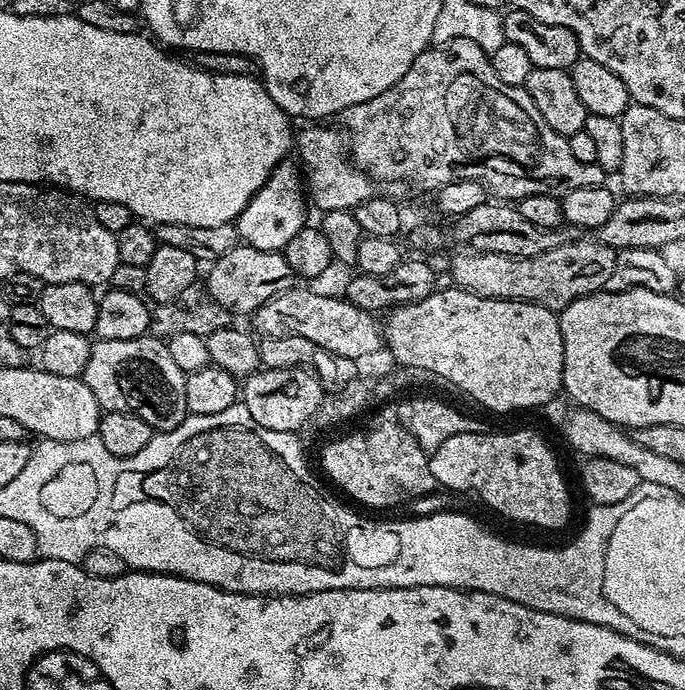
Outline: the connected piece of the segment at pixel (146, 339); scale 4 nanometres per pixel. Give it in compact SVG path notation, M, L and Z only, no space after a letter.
M151 334L129 340L97 339L90 350L90 362L86 362L82 379L86 386L90 386L94 398L98 398L105 413L124 412L126 415L137 416L144 419L156 432L169 432L182 426L182 422L190 414L186 406L188 377L182 370L178 370L174 358L170 358L167 343Z

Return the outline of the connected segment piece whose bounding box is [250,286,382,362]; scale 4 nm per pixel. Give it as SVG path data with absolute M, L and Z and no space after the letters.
M299 286L287 288L282 294L270 298L270 302L258 306L258 310L251 313L250 320L253 324L251 327L261 337L307 338L334 354L342 354L342 358L357 362L363 361L363 356L372 356L382 348L382 328L373 313L361 312L347 298L340 297L339 300L336 296L323 296L320 292L311 292Z

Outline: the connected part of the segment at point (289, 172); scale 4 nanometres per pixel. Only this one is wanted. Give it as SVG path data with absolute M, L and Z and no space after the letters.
M285 162L278 165L270 174L270 178L266 178L258 194L250 198L246 210L242 210L242 214L236 217L234 223L243 243L254 246L258 250L278 252L288 245L290 238L294 238L298 230L306 227L306 220L304 220L306 181L301 169L295 163L292 164Z

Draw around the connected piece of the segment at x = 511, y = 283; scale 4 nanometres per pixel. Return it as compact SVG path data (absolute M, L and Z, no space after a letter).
M596 238L571 240L569 244L546 250L546 254L538 254L534 258L469 251L468 256L453 258L451 283L479 296L495 300L521 300L559 314L570 302L591 292L599 292L607 285L616 265L616 253L617 249L600 243Z

